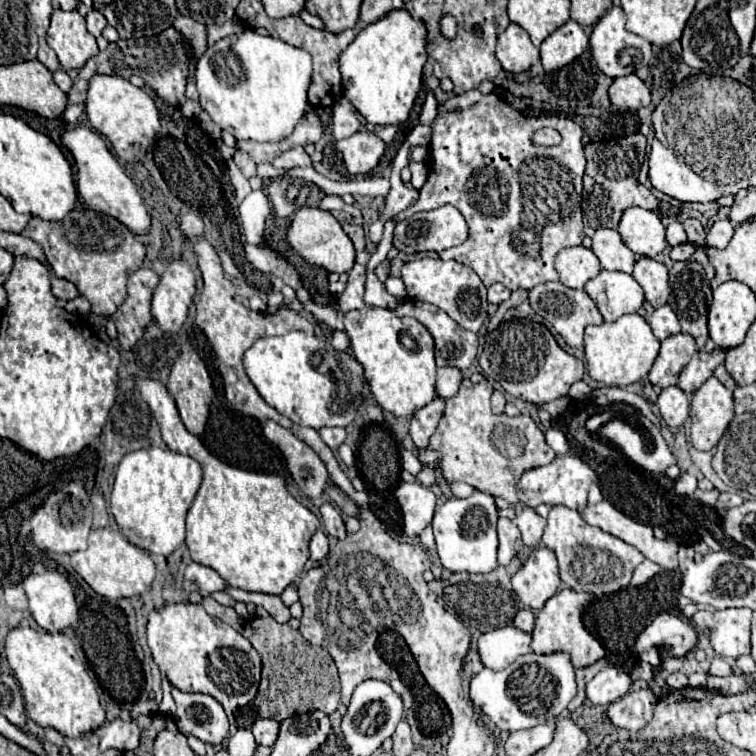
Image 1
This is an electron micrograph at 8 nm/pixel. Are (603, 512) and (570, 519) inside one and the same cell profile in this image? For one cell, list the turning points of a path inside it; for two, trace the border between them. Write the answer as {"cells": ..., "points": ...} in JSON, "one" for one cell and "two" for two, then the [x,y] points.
{"cells":"two","points":[[580,511],[585,522],[588,522],[591,526],[601,528],[601,530],[612,534],[614,537],[620,538],[623,542],[631,544],[646,559]]}

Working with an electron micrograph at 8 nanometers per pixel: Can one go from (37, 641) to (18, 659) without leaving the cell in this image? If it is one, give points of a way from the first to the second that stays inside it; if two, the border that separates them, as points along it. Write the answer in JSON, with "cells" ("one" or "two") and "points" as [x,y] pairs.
{"cells":"one","points":[[21,664]]}

